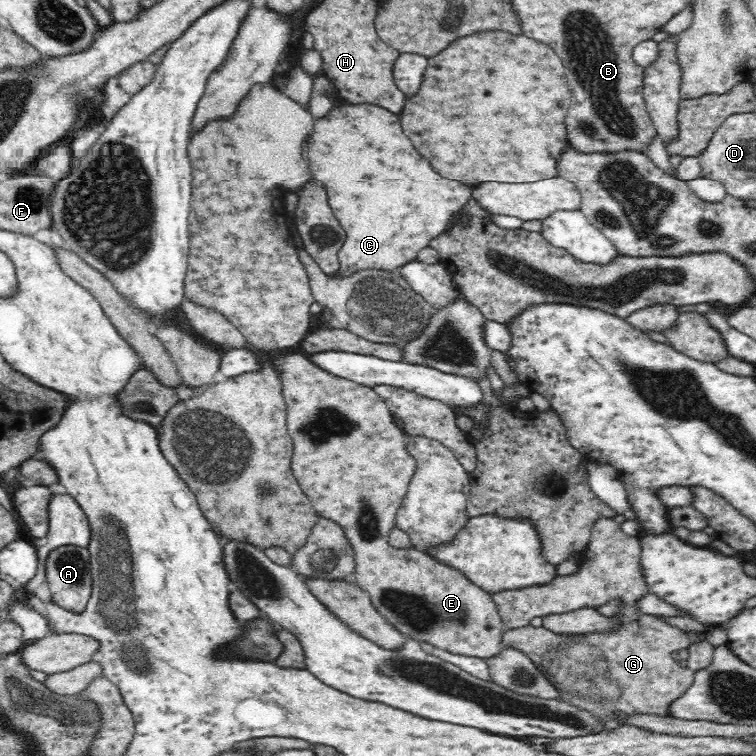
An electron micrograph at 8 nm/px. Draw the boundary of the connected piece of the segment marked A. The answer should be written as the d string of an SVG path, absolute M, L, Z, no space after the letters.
M60 546L60 548L56 548L48 554L44 568L46 568L46 582L48 582L52 601L56 602L58 607L62 607L62 609L74 614L84 612L87 602L91 598L93 584L91 553L88 547Z

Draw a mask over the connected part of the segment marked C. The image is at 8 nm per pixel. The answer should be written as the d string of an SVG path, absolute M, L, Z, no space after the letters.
M345 102L332 108L327 116L316 117L305 156L309 171L314 179L322 182L328 204L345 232L338 256L340 268L335 273L338 277L358 271L397 271L413 262L420 250L430 246L430 240L452 226L454 216L471 199L473 186L439 176L404 134L400 116L375 104Z

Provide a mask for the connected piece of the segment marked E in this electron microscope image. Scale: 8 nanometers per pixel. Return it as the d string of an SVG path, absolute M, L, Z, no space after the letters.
M300 353L286 354L273 362L281 380L287 429L293 440L292 470L302 490L310 496L313 509L320 517L338 524L352 545L355 554L353 579L368 593L376 611L401 634L418 642L428 642L439 650L484 660L496 656L503 648L502 636L506 629L492 595L426 552L412 546L394 548L388 543L390 531L396 527L396 512L416 470L416 459L408 453L408 434L396 427L392 411L382 397L374 388L360 386L322 370Z

